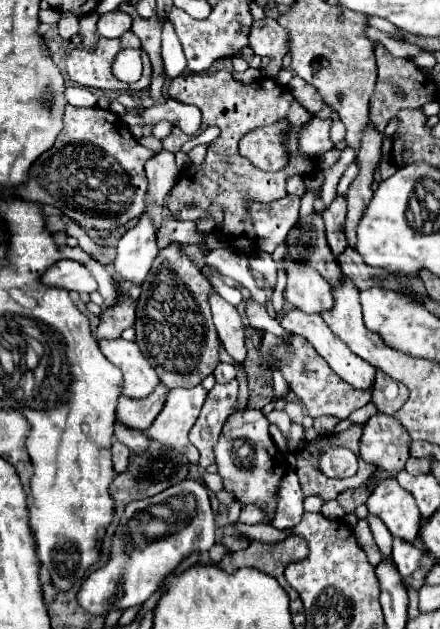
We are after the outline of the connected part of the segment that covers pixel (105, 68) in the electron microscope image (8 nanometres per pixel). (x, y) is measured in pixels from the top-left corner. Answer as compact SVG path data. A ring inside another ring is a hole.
M129 30L125 32L123 36L119 38L99 38L99 42L95 44L93 50L83 50L83 48L75 48L71 50L69 58L67 58L67 74L73 82L81 84L81 86L87 86L87 88L99 88L99 90L117 90L117 92L139 92L143 88L147 88L151 84L151 62L149 62L149 56L147 52L143 50L141 46L141 40ZM123 48L139 48L141 50L141 58L143 58L143 76L141 80L133 82L133 84L127 84L127 82L119 82L113 74L111 74L111 64L113 64L113 58L119 50Z

